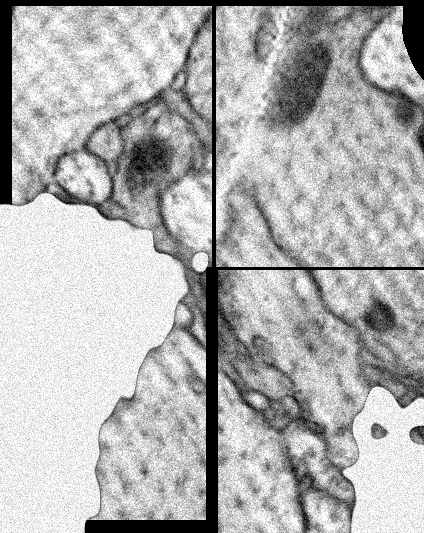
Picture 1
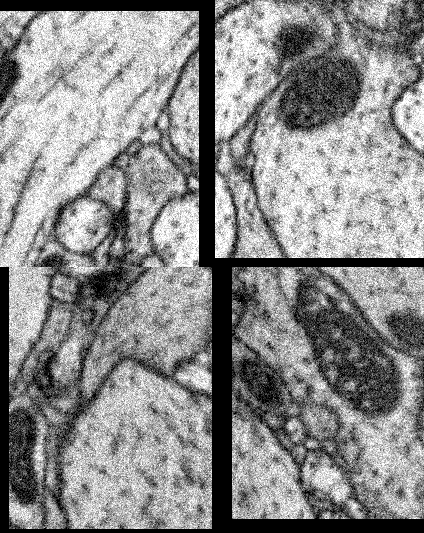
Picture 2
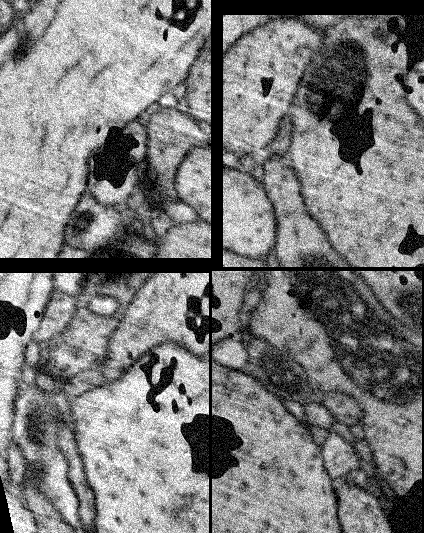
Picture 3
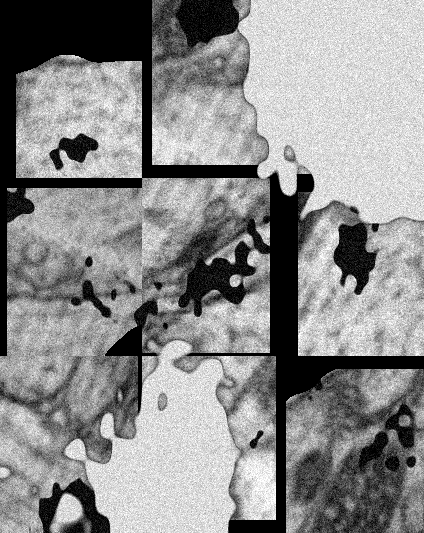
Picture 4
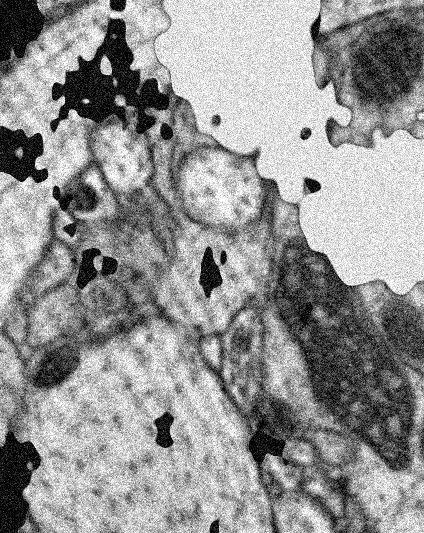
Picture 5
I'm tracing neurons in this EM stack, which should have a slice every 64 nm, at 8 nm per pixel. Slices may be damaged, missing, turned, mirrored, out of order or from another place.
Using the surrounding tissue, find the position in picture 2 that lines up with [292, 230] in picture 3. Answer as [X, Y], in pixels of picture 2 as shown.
[247, 232]

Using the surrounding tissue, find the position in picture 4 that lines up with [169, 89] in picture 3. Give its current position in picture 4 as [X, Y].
[51, 418]

